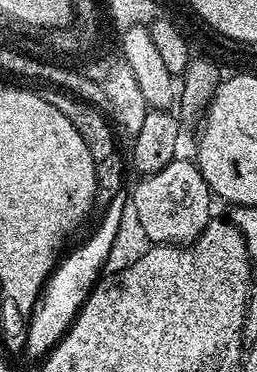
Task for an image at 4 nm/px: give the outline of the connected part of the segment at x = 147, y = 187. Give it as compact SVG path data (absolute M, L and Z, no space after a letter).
M177 156L165 164L161 172L140 177L138 181L135 191L129 194L129 202L132 207L135 205L135 218L144 236L148 238L148 243L190 244L212 221L213 195L203 177L197 173L194 161L186 162L183 156Z

